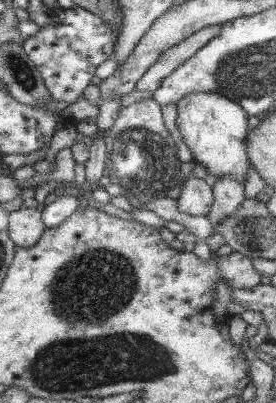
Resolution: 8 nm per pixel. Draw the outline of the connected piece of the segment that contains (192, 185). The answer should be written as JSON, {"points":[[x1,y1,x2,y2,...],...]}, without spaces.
{"points":[[189,174,187,178,177,198,178,210,189,216,205,217,212,210,214,202,212,186]]}

